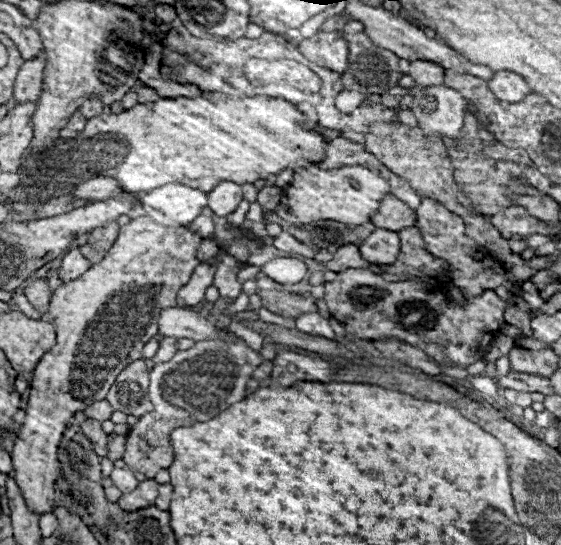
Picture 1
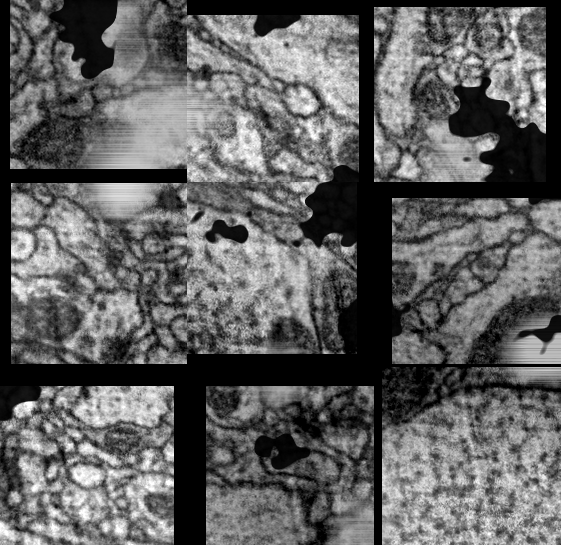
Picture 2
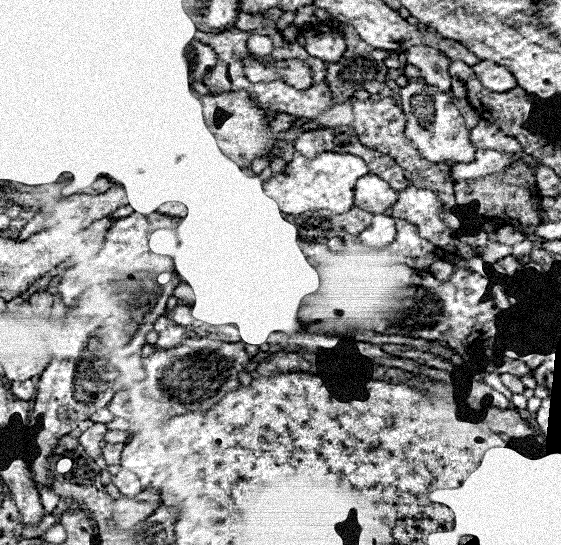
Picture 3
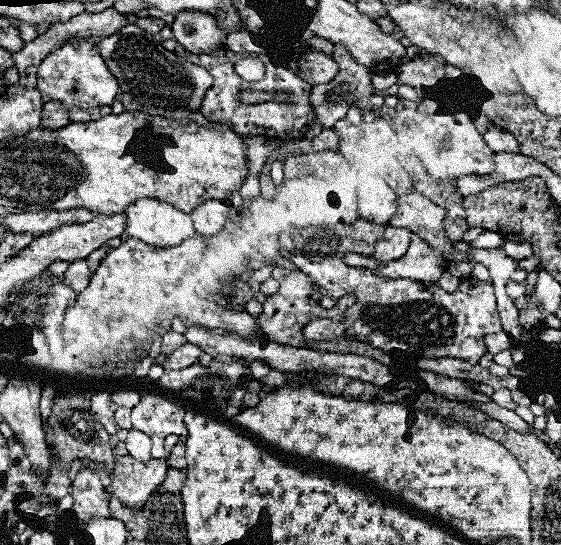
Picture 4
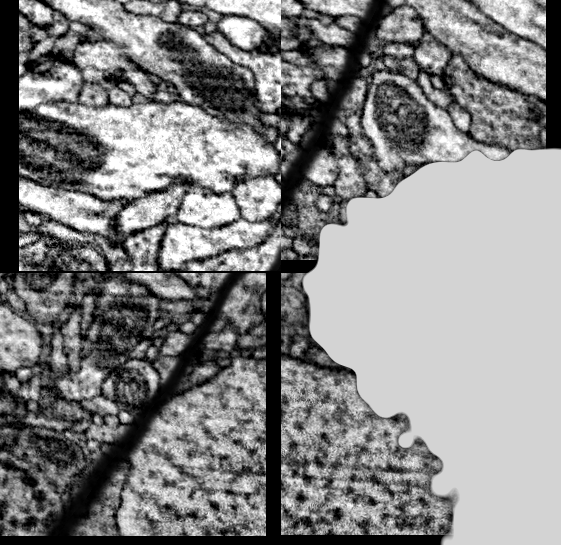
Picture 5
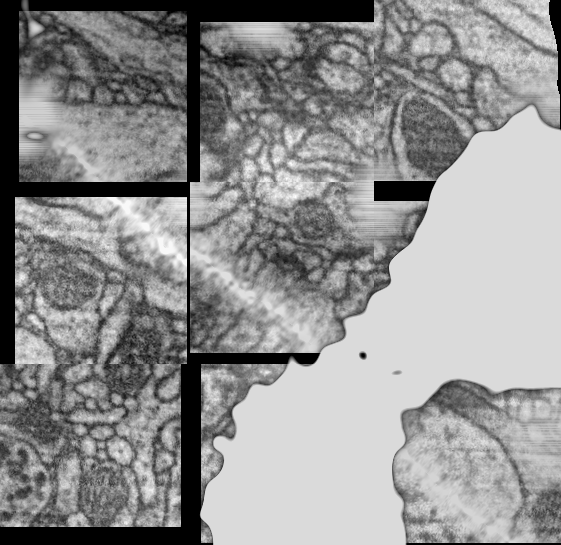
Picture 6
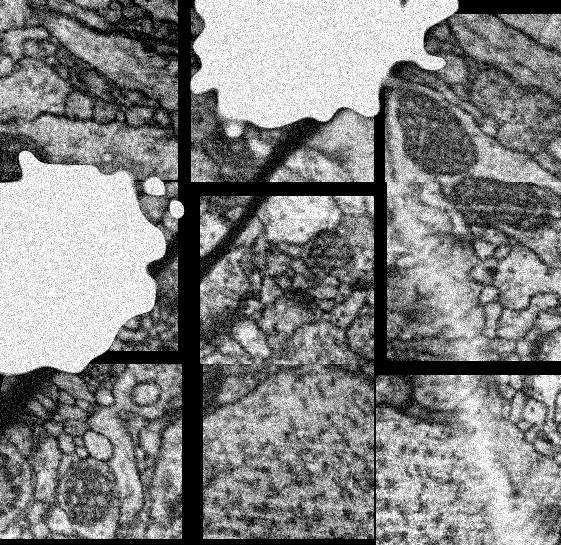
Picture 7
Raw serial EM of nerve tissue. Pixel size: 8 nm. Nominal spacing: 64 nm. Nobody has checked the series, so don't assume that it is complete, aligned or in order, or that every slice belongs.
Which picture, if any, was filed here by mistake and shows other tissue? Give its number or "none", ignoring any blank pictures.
none

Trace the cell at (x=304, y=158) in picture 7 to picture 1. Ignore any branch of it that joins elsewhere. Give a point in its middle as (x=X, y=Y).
(x=394, y=215)

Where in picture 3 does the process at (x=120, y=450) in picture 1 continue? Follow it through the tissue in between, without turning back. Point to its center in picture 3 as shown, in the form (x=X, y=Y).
(x=112, y=453)

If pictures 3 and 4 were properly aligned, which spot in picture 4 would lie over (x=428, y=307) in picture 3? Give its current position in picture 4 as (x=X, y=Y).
(x=438, y=324)

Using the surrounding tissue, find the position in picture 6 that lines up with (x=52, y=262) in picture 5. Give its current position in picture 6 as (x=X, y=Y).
(x=43, y=278)

